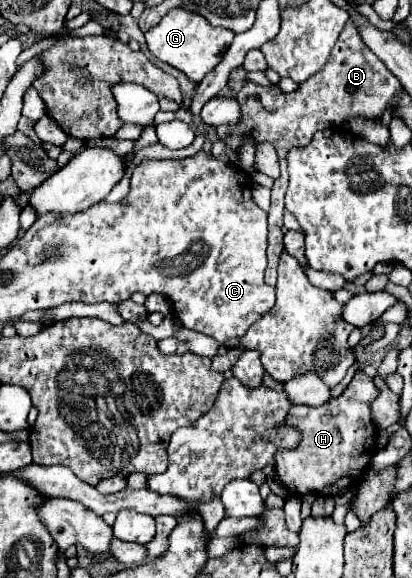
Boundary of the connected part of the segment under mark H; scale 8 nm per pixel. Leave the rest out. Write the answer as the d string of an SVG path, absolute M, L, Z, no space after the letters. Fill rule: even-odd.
M361 370L353 376L345 392L323 406L291 406L287 426L299 430L301 440L293 450L275 452L275 472L279 466L281 484L293 494L315 492L321 496L335 496L341 490L353 488L371 464L375 452L377 428L371 418L371 404L379 396L379 388Z

